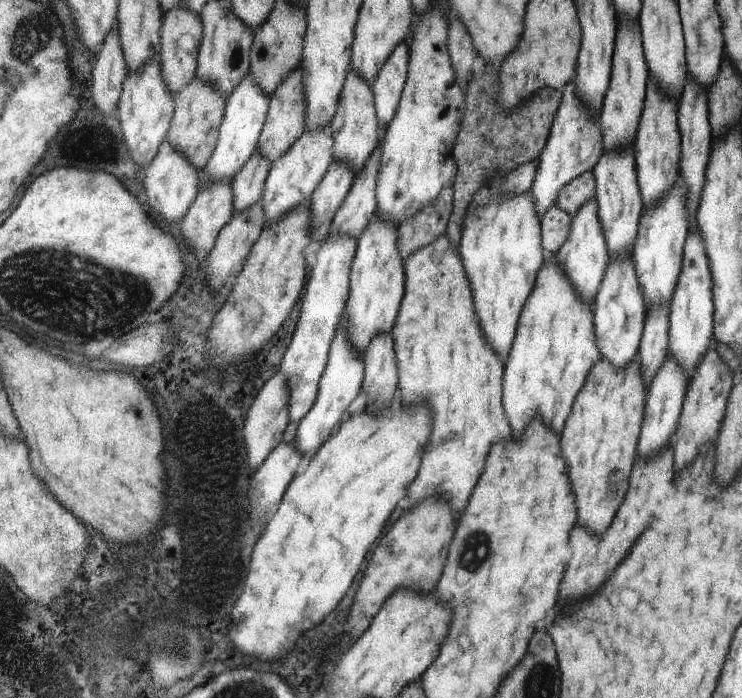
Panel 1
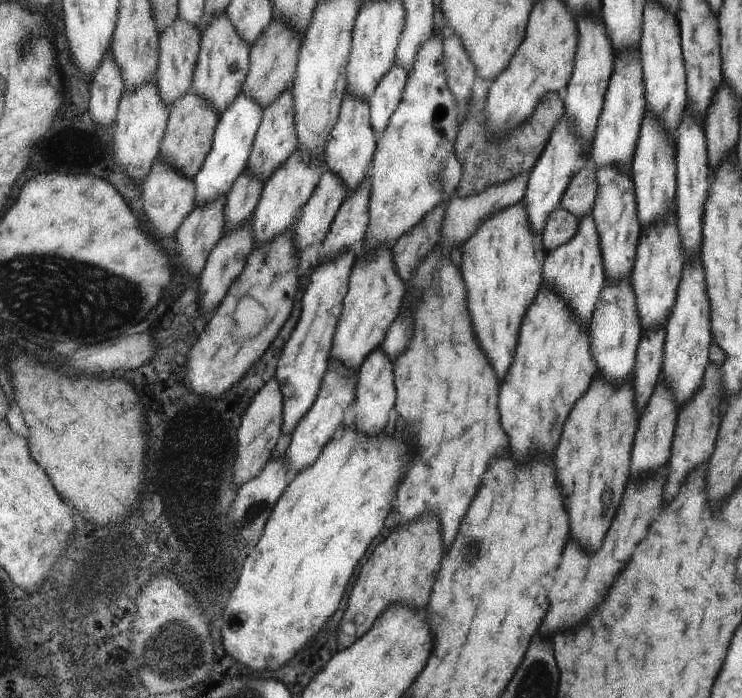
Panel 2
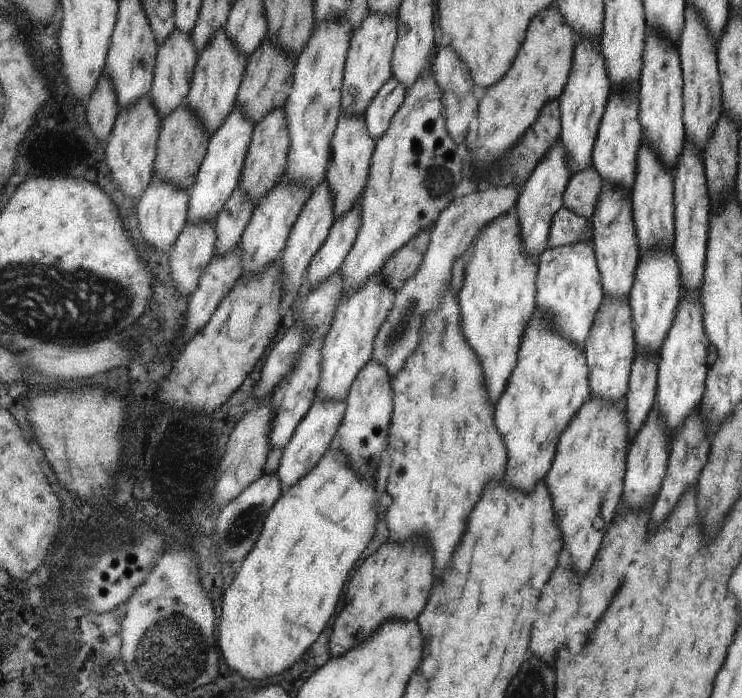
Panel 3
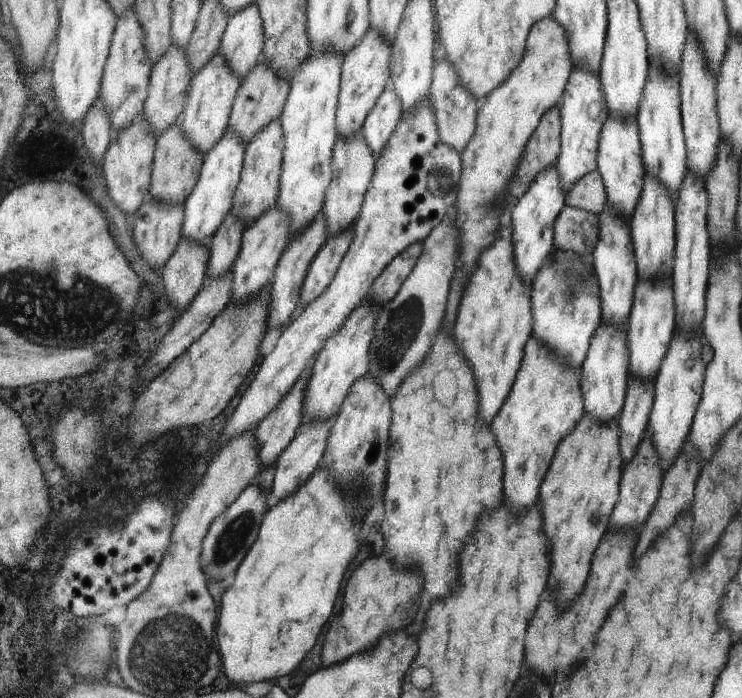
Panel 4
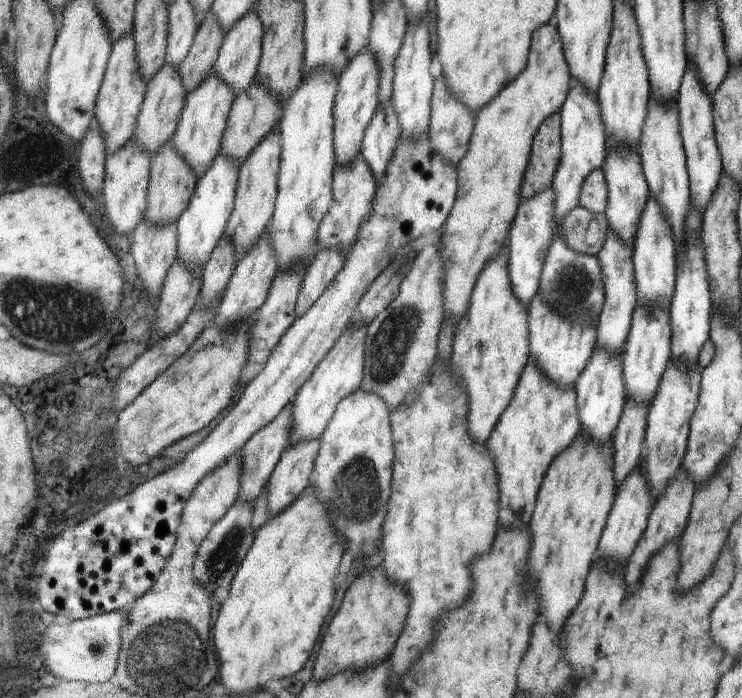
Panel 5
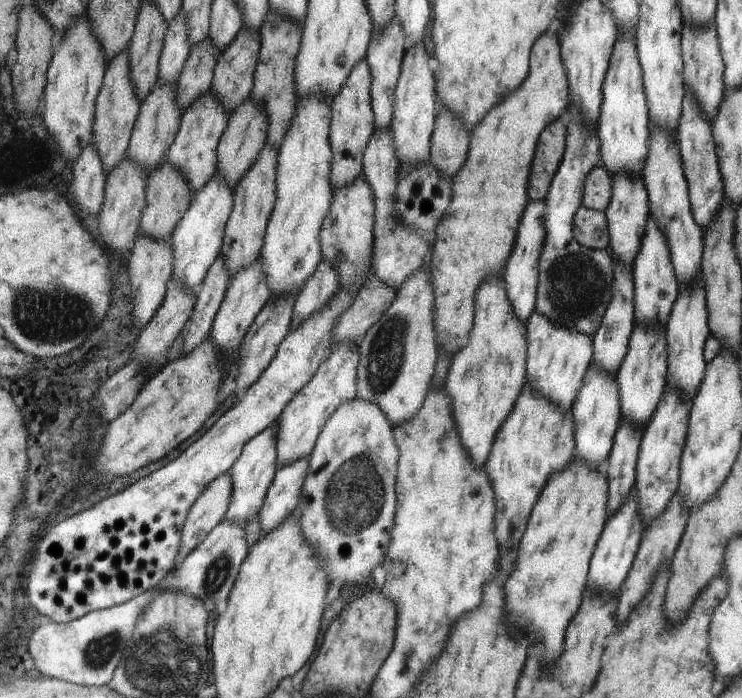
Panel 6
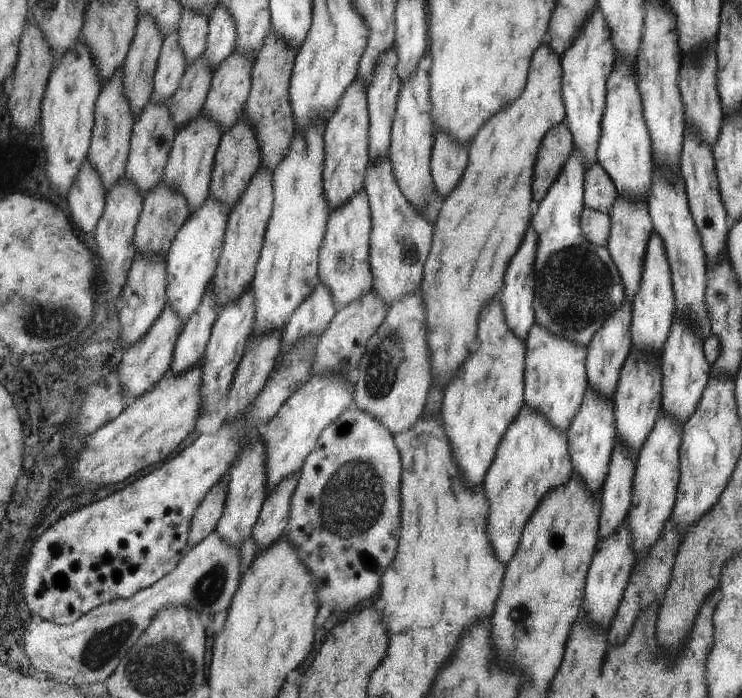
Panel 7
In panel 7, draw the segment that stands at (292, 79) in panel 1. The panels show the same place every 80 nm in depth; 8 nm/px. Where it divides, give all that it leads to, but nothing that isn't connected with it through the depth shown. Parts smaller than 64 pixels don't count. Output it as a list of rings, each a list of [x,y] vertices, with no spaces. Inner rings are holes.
[[[260,167],[256,176],[252,178],[248,188],[244,190],[236,206],[229,212],[228,230],[225,231],[224,250],[217,263],[216,274],[212,280],[221,296],[221,306],[236,299],[244,292],[245,284],[249,287],[263,247],[265,230],[272,218],[275,205],[273,192],[273,172],[268,167]]]

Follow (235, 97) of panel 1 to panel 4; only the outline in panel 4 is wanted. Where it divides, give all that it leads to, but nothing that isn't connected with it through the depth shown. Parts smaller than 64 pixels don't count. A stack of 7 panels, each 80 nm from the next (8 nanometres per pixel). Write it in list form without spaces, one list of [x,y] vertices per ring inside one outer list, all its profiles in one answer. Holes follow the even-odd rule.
[[[227,130],[213,150],[204,156],[204,166],[201,168],[200,178],[192,194],[183,202],[185,222],[182,238],[200,241],[208,247],[218,227],[224,222],[225,216],[232,210],[233,201],[236,200],[241,171],[244,170],[246,147],[245,142],[241,141],[236,133]]]

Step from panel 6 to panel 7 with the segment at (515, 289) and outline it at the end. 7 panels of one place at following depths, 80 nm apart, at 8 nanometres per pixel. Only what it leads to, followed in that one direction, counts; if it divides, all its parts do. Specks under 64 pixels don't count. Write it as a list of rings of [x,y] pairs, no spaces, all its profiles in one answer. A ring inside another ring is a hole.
[[[530,228],[530,236],[522,240],[522,252],[514,256],[510,272],[506,272],[506,288],[502,288],[502,306],[506,308],[506,320],[514,334],[523,342],[528,339],[535,324],[534,260],[538,246],[538,235]]]

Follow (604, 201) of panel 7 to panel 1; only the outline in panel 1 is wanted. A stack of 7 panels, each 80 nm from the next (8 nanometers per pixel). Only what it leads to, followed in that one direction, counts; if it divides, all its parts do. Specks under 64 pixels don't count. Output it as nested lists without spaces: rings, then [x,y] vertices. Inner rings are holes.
[[[586,171],[561,188],[554,205],[573,216],[590,198],[594,198],[594,194],[596,194],[596,178],[593,171]]]

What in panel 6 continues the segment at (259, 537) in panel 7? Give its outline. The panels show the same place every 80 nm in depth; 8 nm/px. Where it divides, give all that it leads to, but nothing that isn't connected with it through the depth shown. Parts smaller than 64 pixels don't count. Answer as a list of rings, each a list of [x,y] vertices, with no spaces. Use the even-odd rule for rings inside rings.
[[[304,455],[294,462],[278,466],[275,470],[258,514],[259,523],[265,533],[297,511],[308,465],[309,456]]]

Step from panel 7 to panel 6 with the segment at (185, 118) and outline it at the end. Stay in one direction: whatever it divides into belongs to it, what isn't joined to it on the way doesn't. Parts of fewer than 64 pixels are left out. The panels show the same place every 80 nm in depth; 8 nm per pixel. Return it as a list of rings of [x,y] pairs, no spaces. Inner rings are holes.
[[[209,36],[191,48],[176,80],[175,91],[182,114],[190,108],[191,102],[211,90],[213,70],[220,53],[220,49],[210,42]]]

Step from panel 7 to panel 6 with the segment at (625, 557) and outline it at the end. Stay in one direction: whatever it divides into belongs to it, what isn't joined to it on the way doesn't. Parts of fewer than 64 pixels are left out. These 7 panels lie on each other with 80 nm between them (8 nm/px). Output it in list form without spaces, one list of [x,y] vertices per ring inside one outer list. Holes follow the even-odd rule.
[[[633,487],[632,492],[623,500],[621,507],[608,518],[605,530],[602,531],[601,540],[597,550],[594,551],[593,562],[590,563],[589,585],[591,589],[599,593],[608,592],[608,590],[616,592],[622,586],[639,549],[641,536],[646,526],[639,507],[639,496]]]

